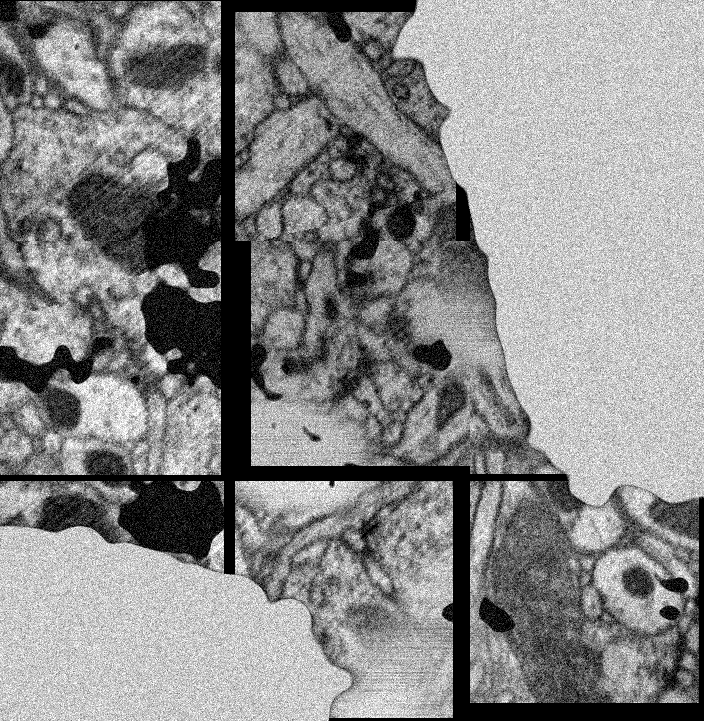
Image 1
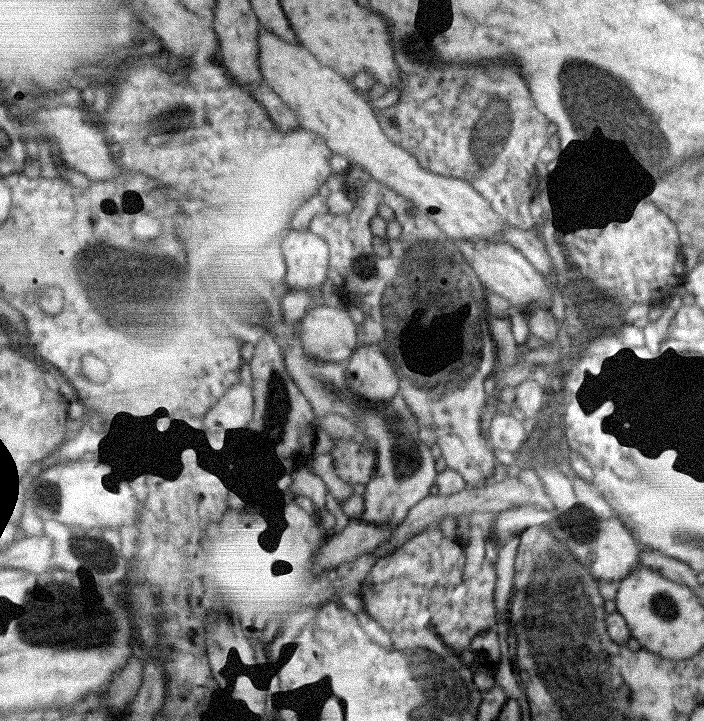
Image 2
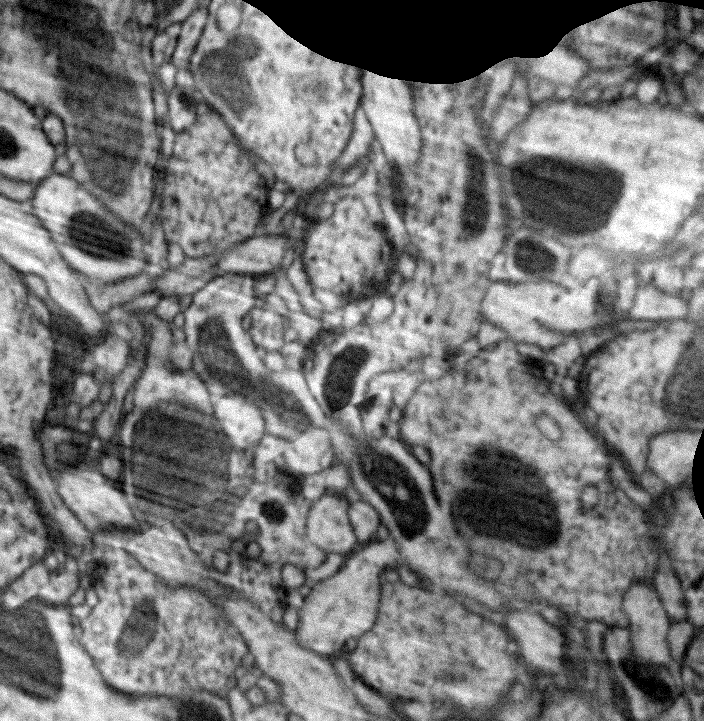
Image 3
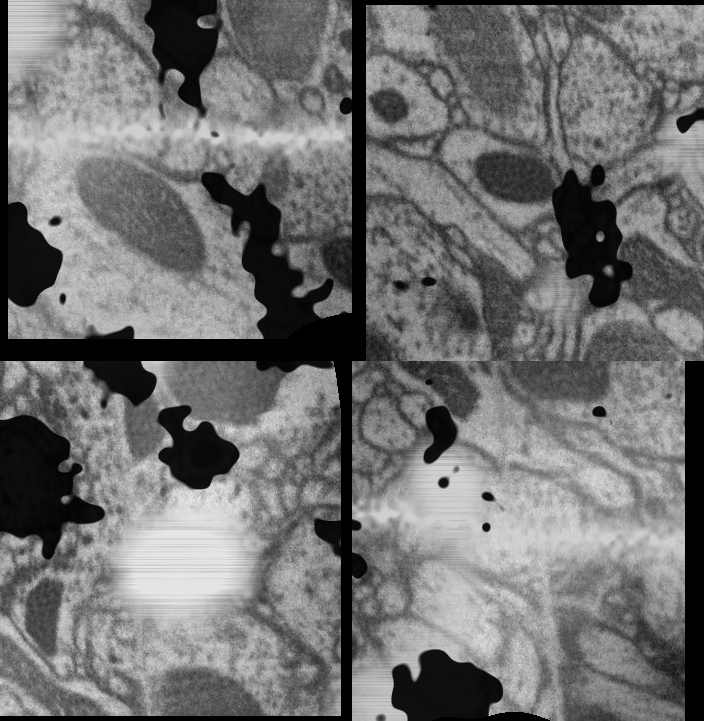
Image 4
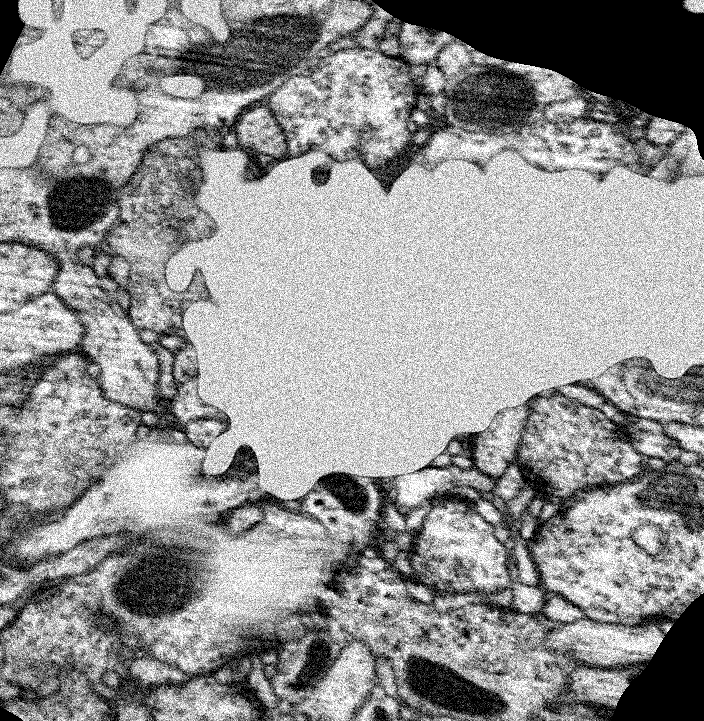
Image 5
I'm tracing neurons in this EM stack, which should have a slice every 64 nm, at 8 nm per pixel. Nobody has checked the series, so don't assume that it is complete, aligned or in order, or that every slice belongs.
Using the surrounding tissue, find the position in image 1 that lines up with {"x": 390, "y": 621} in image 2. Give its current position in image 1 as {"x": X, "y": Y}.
{"x": 394, "y": 565}

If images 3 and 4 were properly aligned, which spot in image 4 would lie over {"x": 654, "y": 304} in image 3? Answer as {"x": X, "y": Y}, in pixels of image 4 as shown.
{"x": 313, "y": 494}

